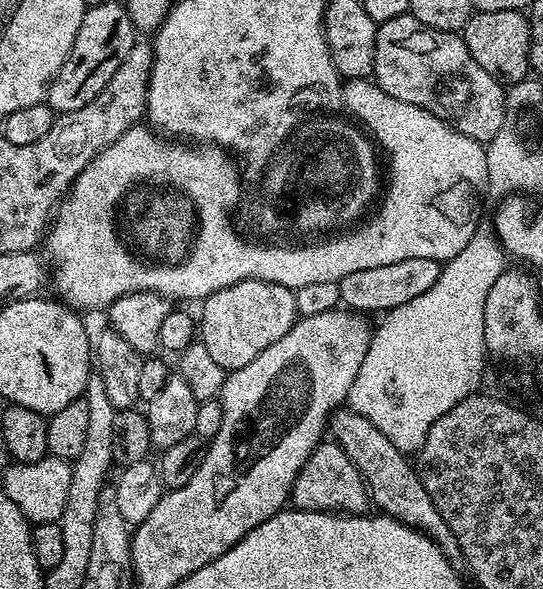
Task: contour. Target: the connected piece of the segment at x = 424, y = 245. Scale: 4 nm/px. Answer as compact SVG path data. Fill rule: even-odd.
M351 78L341 87L341 94L343 104L370 129L371 136L386 149L386 154L390 157L390 183L386 186L386 195L383 196L378 211L363 226L359 225L354 228L354 238L342 238L342 242L330 242L330 246L314 246L314 250L250 250L250 246L242 246L243 235L239 231L234 231L234 226L230 223L230 213L237 208L238 201L242 198L242 178L238 175L239 163L223 147L213 144L183 144L181 141L171 140L161 133L155 132L149 125L137 124L130 127L129 130L125 130L115 142L104 147L83 168L80 176L74 178L74 183L70 185L66 197L62 199L53 215L52 225L45 238L47 237L46 250L50 253L51 260L54 261L52 282L54 278L54 286L58 289L59 294L57 297L65 305L82 311L98 310L101 306L109 307L116 299L127 297L132 292L141 290L147 290L166 300L171 300L170 298L205 300L211 294L249 278L280 284L296 291L304 288L304 284L321 284L323 280L332 280L337 283L344 276L348 276L352 272L360 272L363 268L380 268L380 264L396 264L400 260L409 258L431 258L439 264L445 264L450 261L452 256L464 252L464 244L468 244L468 240L472 240L472 236L479 233L478 209L482 206L482 197L488 194L490 181L488 180L486 146L464 136L456 127L448 125L443 118L438 118L432 112L428 112L424 108L416 108L416 104L404 104L404 100L396 100L396 96L388 96L388 92L380 89L377 82L373 80Z

